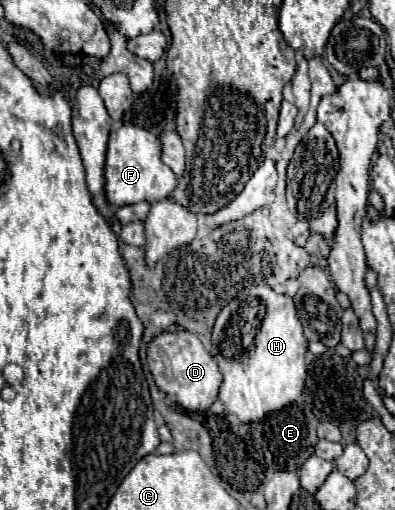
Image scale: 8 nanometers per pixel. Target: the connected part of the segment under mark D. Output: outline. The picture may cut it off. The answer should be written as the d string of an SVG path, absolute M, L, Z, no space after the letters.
M160 333L148 345L148 365L158 389L186 411L206 411L218 399L222 373L216 359L202 347L200 339L194 333Z

